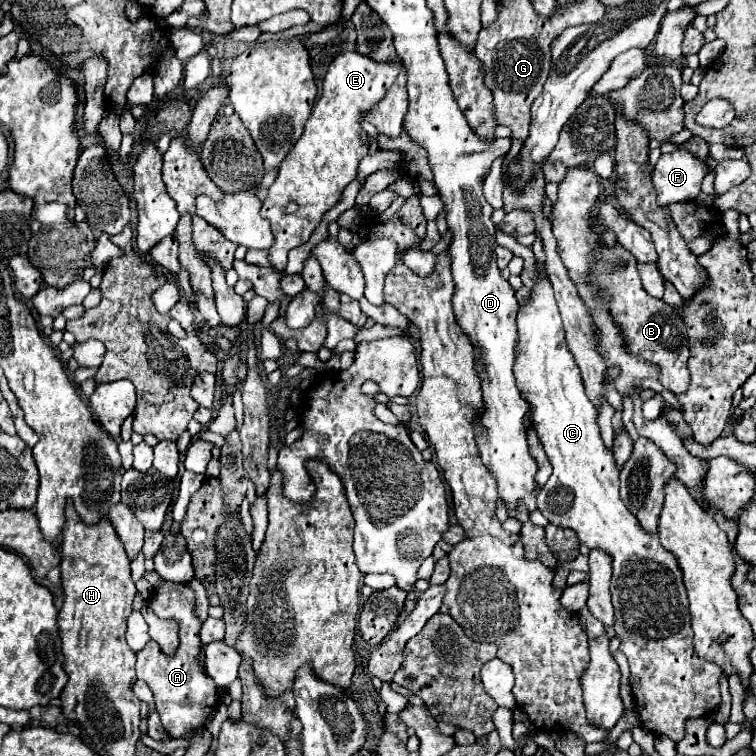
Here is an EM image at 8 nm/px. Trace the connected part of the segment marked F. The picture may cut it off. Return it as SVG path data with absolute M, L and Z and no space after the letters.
M688 149L664 153L652 173L652 183L658 189L658 201L662 205L670 205L696 199L700 195L702 179L708 171L708 163Z

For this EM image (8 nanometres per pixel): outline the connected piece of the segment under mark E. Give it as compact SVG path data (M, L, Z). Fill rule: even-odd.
M356 51L340 53L330 63L322 83L322 95L312 109L304 133L280 163L278 179L268 189L268 197L262 205L262 217L270 221L274 235L274 245L270 247L268 257L272 269L284 271L288 251L310 239L322 221L322 215L338 203L344 187L356 179L358 163L368 155L368 143L364 139L366 133L360 129L358 119L364 109L370 109L376 101L380 101L380 97L384 97L400 73L400 67L400 61L378 63ZM290 201L298 205L298 211L286 213L286 205Z

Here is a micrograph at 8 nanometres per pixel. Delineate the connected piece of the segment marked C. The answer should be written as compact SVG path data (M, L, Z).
M536 263L538 275L536 285L532 287L532 293L528 301L518 309L518 343L520 351L514 363L514 375L516 375L516 387L524 401L532 405L532 425L536 429L536 435L554 467L552 477L548 483L538 491L538 509L542 515L560 527L574 529L580 543L590 549L604 549L612 555L612 605L616 611L616 635L622 639L620 651L628 657L630 663L630 687L634 691L636 699L636 711L646 729L650 729L654 735L666 735L674 743L684 739L684 725L688 719L704 717L710 711L714 711L720 703L720 689L718 689L718 677L722 675L722 669L698 657L694 653L692 643L692 627L688 617L688 599L686 589L682 583L680 567L676 565L676 559L672 553L668 553L656 537L648 537L644 529L640 529L640 523L636 517L626 509L626 505L620 499L620 479L618 469L612 461L612 453L602 443L600 429L596 423L596 409L584 397L584 385L580 377L580 369L568 351L566 339L564 339L564 325L558 313L558 305L552 293L552 285L544 269Z

